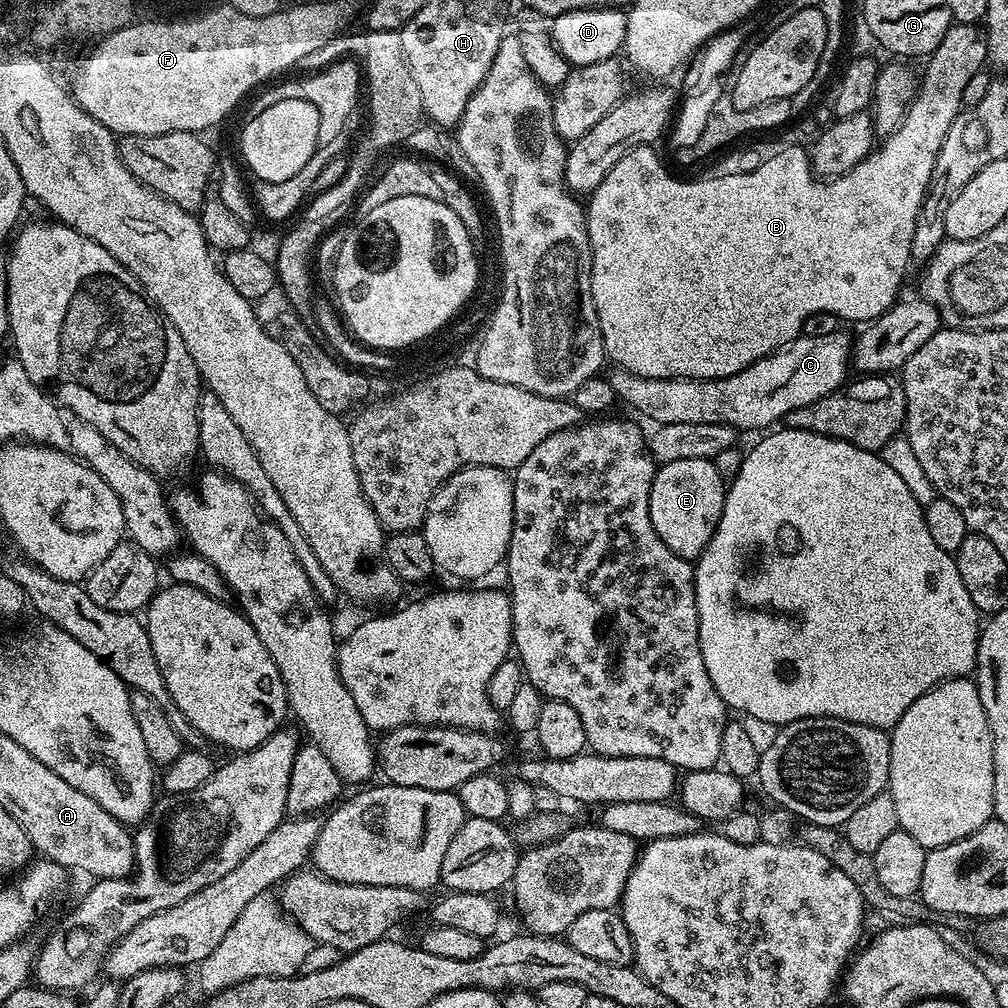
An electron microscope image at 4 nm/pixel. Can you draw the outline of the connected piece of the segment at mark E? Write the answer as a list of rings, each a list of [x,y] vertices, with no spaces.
[[[682,458],[678,462],[661,464],[656,469],[656,477],[650,486],[650,522],[654,522],[654,530],[662,542],[676,556],[683,560],[695,561],[706,550],[710,538],[714,538],[714,530],[722,518],[726,480],[715,469],[712,460],[702,458]]]

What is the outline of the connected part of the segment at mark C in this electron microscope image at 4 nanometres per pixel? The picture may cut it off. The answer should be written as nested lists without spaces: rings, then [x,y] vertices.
[[[844,330],[823,338],[801,334],[786,347],[746,366],[746,370],[717,380],[642,378],[624,368],[607,373],[606,379],[614,386],[614,394],[621,405],[629,404],[634,411],[649,416],[656,426],[674,422],[714,422],[737,430],[768,430],[779,425],[790,410],[810,406],[810,402],[826,398],[826,394],[846,383],[850,376],[853,343],[853,337],[848,337]]]

